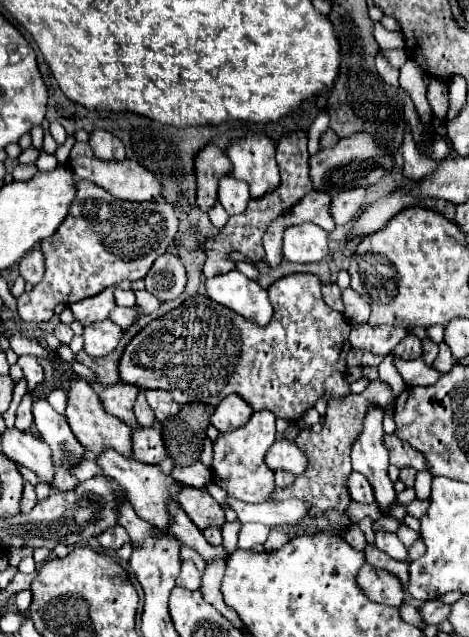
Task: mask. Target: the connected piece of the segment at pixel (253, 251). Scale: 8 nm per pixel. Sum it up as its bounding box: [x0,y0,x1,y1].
[202,133,312,277]

